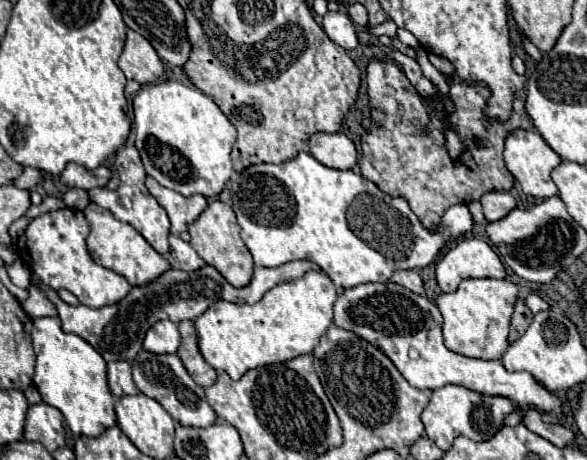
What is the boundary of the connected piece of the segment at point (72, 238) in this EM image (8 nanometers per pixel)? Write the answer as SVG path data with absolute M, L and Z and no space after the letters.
M68 207L50 211L46 215L36 217L28 225L26 239L22 235L22 239L18 243L18 255L30 267L31 278L38 279L44 285L48 285L50 289L54 289L54 291L68 289L86 307L114 305L114 303L122 301L122 297L126 297L126 293L132 287L122 275L118 275L110 269L104 269L92 261L92 257L88 255L88 249L86 249L88 233L90 233L90 227L88 227L88 221L82 211L74 211Z

